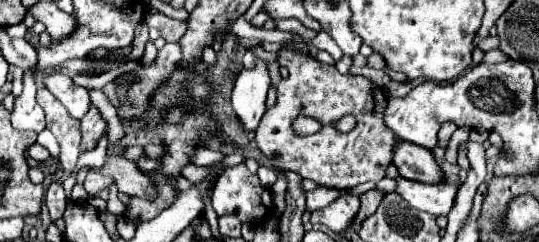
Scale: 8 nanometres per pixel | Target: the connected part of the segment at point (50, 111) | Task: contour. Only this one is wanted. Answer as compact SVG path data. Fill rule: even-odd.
M41 88L37 92L37 102L45 110L47 116L47 128L53 132L53 136L61 144L61 166L63 170L75 170L77 158L81 154L79 142L81 142L81 130L79 130L79 120L73 118L49 90Z

